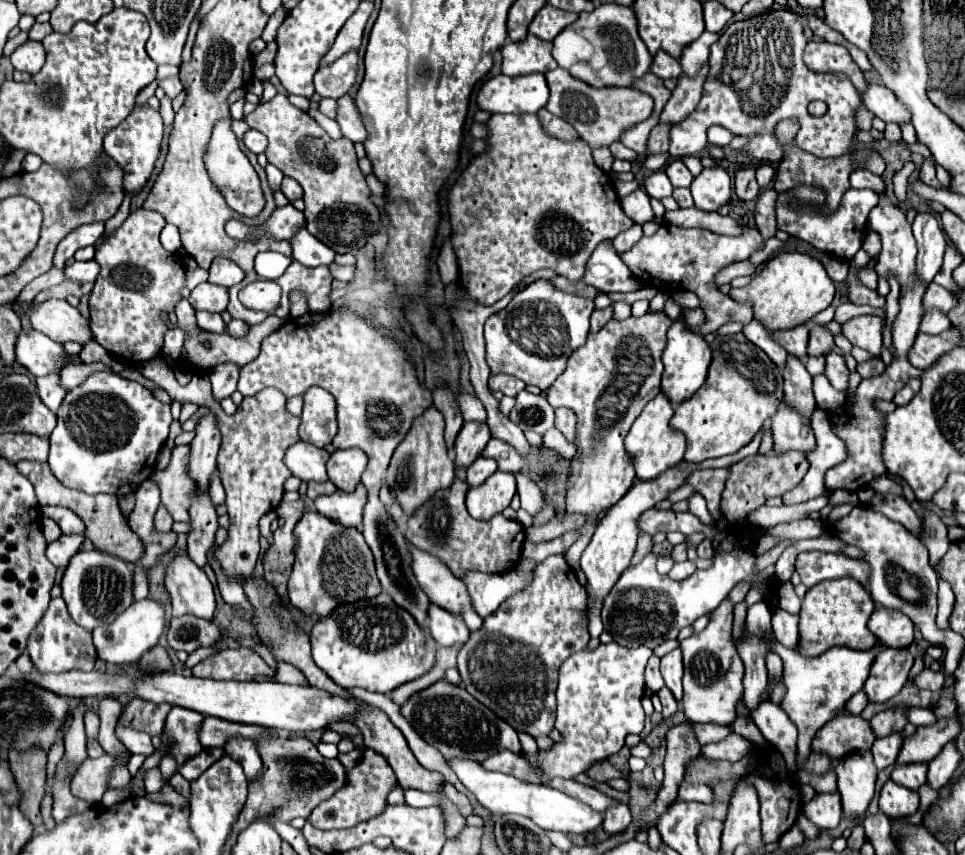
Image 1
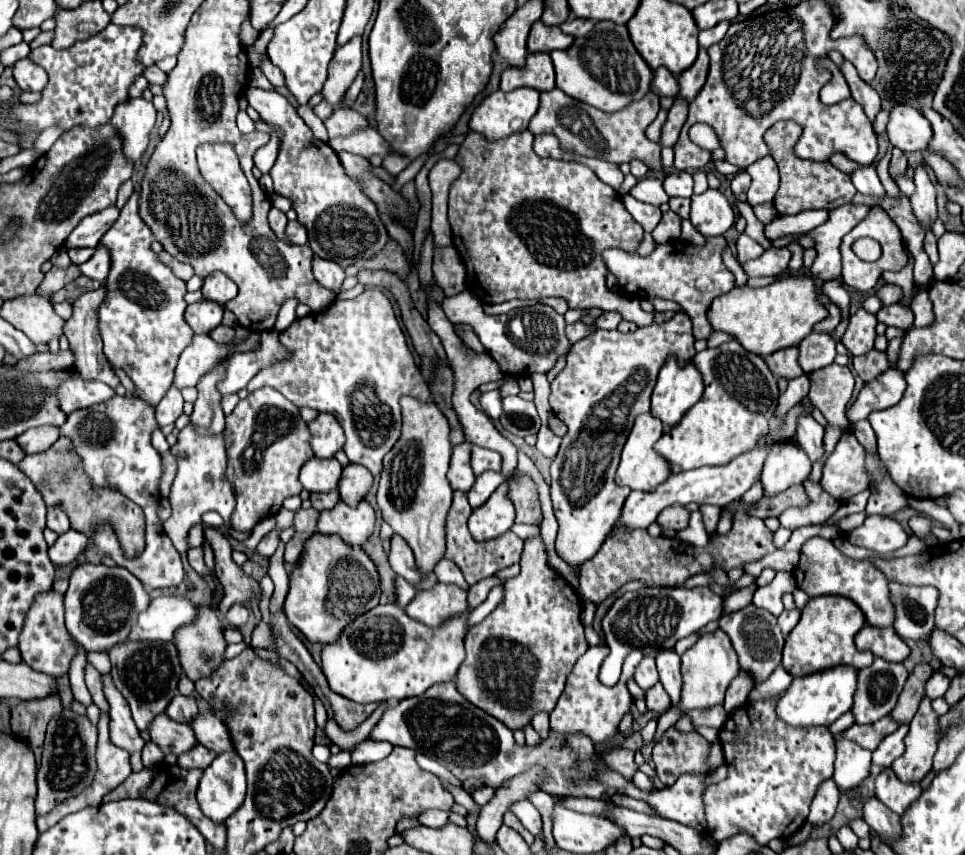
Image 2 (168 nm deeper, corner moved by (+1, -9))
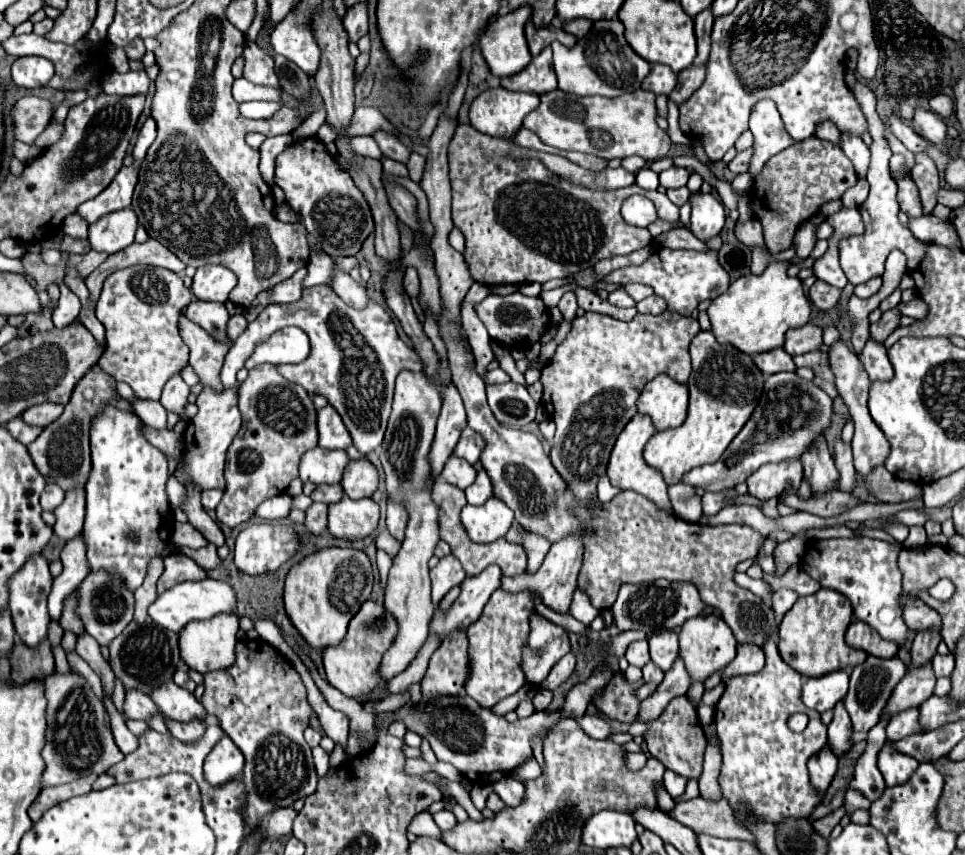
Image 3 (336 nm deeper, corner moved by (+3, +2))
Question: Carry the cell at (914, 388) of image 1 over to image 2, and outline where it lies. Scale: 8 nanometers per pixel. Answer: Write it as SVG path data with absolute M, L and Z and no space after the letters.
M886 369L886 373L880 373L880 377L876 377L874 381L864 383L858 399L846 411L850 425L854 425L860 419L866 419L872 411L896 405L902 399L904 391L906 391L906 381L902 371Z

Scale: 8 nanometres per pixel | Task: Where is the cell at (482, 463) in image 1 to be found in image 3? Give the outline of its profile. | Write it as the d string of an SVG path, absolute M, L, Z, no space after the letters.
M484 470L478 472L476 480L472 486L468 486L466 490L466 498L468 498L468 504L484 504L490 496L492 496L492 486L490 486L490 478Z

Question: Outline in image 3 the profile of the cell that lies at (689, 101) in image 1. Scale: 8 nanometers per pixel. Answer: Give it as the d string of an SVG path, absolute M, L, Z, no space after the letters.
M710 8L704 10L704 14L698 14L694 18L694 22L696 22L694 30L696 30L696 40L698 40L698 56L692 64L704 66L708 62L708 54L710 54L710 32L712 32L712 24L714 24Z

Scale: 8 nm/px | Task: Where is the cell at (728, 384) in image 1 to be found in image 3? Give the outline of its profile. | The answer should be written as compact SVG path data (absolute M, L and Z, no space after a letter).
M698 332L694 336L690 344L690 356L690 406L684 424L656 432L644 448L644 460L658 468L668 484L680 482L680 474L686 470L716 462L724 454L732 438L752 416L766 382L766 374L762 374L750 354L740 352L732 344L720 344L712 332Z

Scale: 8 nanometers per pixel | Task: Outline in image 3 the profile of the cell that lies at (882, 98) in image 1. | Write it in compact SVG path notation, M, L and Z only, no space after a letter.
M916 106L914 116L910 120L910 126L914 128L916 134L926 138L932 144L944 144L946 142L946 122L942 116L932 112L930 108Z

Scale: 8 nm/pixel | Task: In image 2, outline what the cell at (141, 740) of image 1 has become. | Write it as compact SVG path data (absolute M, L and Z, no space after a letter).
M108 673L102 675L102 685L104 685L104 697L106 697L108 705L110 705L110 739L112 739L112 743L118 745L118 747L122 747L122 749L126 749L126 751L140 751L140 749L144 747L144 739L140 737L140 733L138 733L138 729L136 729L136 725L134 725L134 721L132 721L130 705L128 705L126 699L118 693L118 689L114 687L112 677L110 677Z

